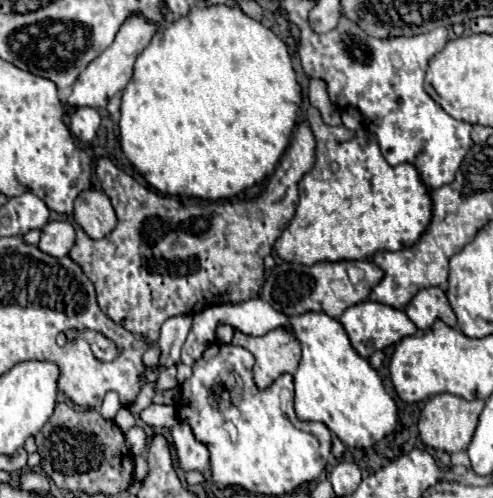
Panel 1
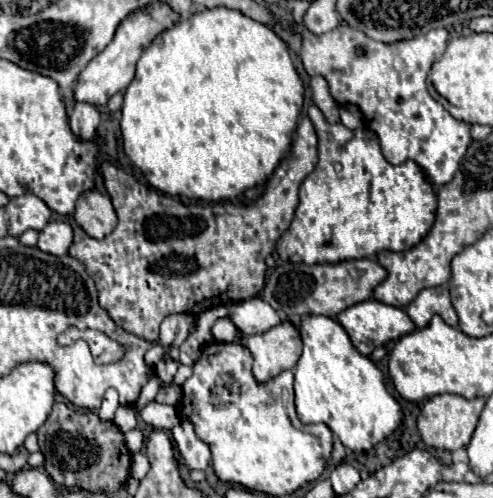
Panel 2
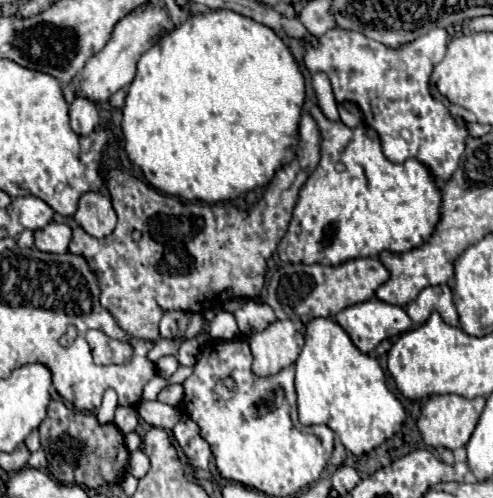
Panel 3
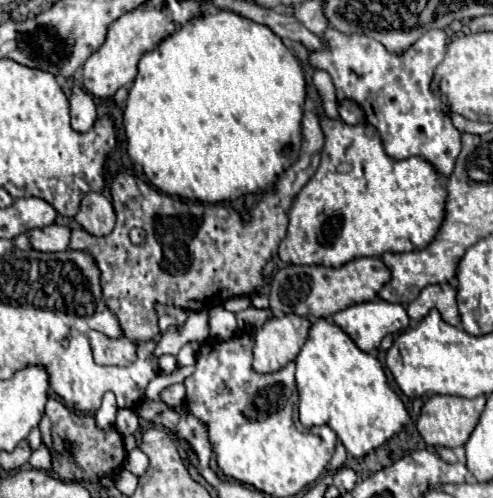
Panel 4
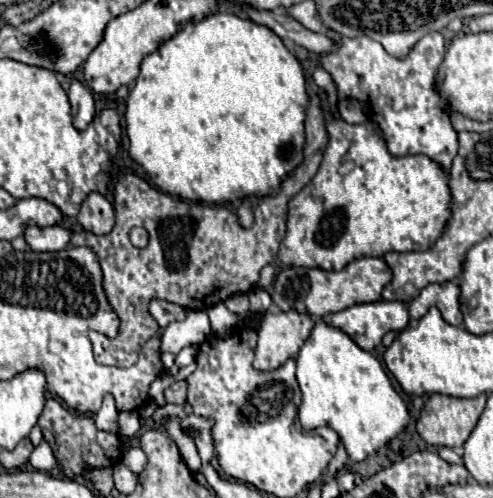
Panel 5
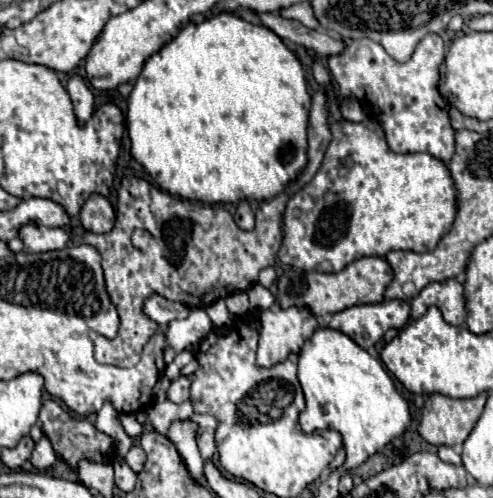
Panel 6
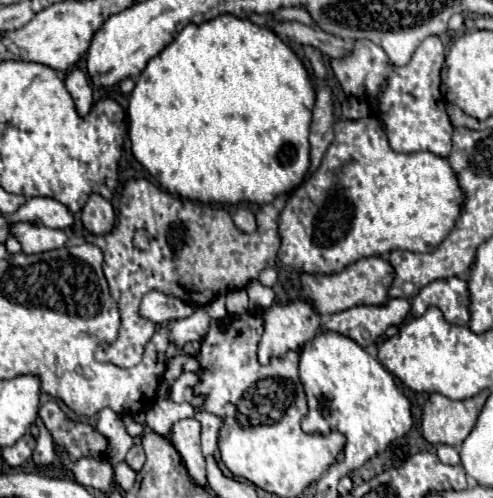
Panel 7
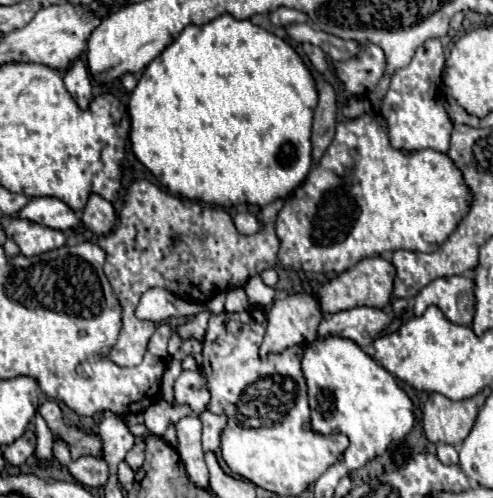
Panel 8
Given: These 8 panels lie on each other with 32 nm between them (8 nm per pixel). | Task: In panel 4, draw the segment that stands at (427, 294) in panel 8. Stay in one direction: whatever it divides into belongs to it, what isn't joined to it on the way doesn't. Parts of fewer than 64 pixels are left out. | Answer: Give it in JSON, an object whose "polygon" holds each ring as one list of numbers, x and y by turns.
{"polygon":[[430,284,426,286,416,300,408,304,408,316,420,322,432,308,438,308,442,318,452,324,460,326,460,312,456,306,456,288,452,284]]}

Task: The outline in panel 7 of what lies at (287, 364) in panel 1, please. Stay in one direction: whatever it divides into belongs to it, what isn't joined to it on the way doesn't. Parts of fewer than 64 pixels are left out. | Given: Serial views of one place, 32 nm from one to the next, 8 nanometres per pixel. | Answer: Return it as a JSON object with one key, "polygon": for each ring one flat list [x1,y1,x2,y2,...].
{"polygon":[[292,300,292,302,276,302,264,312,264,334,258,348,258,360,266,364,272,356,284,356,288,350,300,350,306,342,310,342,320,330,320,314,312,306,310,300]]}

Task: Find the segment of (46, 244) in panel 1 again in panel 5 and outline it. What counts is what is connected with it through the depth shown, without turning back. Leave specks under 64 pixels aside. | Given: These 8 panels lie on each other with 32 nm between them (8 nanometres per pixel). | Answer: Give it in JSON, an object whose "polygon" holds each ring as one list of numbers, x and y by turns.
{"polygon":[[28,226,24,228,24,238,30,250,34,252,56,252,68,246,70,232,62,226,48,226,48,228]]}

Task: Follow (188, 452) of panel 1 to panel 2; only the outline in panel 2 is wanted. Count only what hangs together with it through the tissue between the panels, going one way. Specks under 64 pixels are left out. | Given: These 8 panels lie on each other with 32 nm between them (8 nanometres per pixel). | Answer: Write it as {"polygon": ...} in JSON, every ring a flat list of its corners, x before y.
{"polygon":[[182,420,180,424,176,424,172,428,172,436,174,436,174,442,178,444,184,466,188,466,190,470,206,470,208,468,210,448,196,436,190,420]]}

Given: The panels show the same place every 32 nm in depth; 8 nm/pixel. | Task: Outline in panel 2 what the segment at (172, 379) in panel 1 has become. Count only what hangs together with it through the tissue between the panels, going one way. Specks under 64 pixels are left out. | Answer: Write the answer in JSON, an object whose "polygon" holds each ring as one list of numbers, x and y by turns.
{"polygon":[[160,360,158,364,156,364,156,374,160,376,160,380,164,382,164,386,170,386,172,384,172,376,176,374,176,362,172,362,172,360]]}

